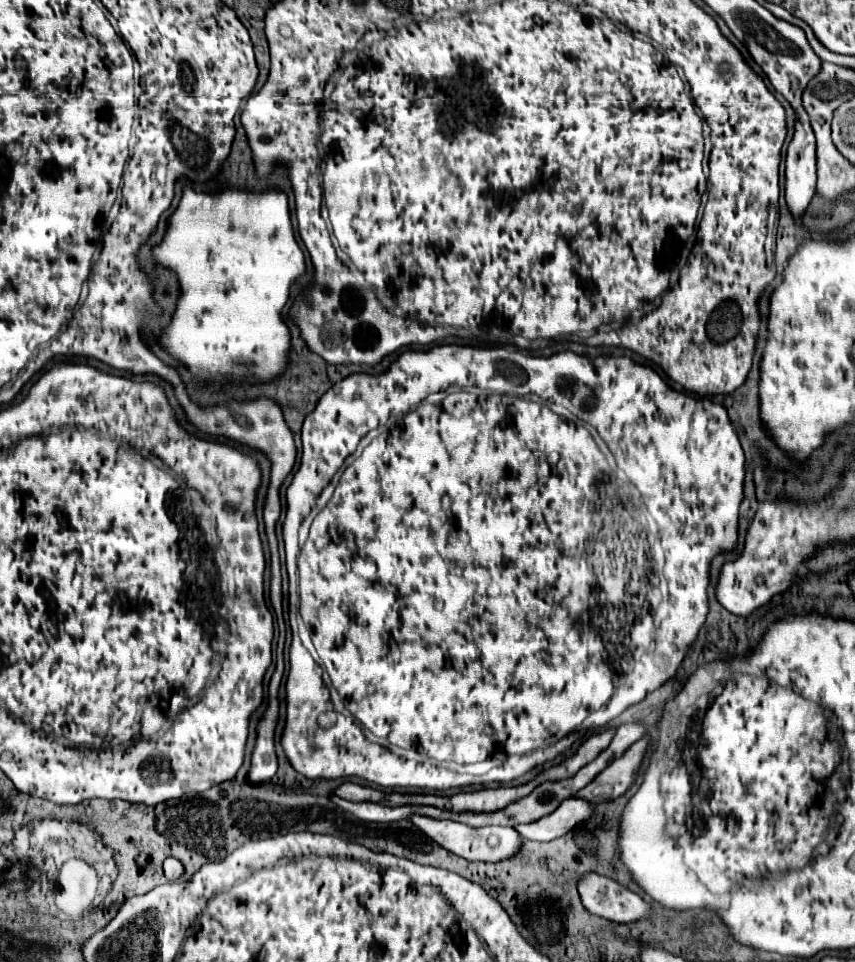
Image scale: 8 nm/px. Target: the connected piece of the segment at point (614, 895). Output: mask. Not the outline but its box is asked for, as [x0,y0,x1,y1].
[577,873,649,923]

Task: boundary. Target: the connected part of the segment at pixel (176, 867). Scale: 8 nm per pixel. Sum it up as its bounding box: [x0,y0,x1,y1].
[163,859,183,879]

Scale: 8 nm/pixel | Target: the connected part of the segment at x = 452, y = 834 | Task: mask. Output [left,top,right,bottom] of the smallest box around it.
[407,815,523,861]

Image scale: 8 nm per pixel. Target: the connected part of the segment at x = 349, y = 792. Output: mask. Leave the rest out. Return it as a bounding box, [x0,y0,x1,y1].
[335,783,383,803]

